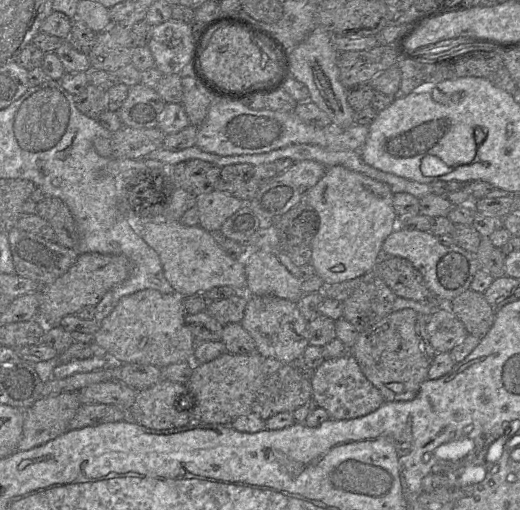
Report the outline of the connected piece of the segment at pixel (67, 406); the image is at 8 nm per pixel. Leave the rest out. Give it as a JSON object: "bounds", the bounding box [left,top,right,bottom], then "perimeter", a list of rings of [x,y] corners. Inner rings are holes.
{"bounds":[17,392,81,451],"perimeter":[[[64,392],[50,397],[42,397],[31,407],[24,410],[24,423],[21,439],[17,449],[25,451],[47,443],[62,435],[67,430],[70,421],[81,406],[77,392]]]}

